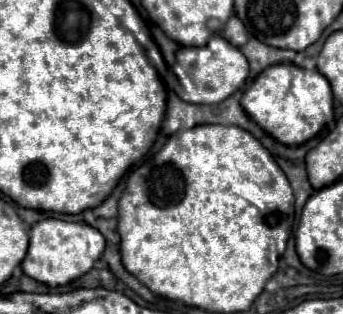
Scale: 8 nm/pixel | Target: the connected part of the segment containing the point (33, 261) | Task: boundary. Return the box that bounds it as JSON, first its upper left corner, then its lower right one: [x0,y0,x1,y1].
[22,217,104,287]

